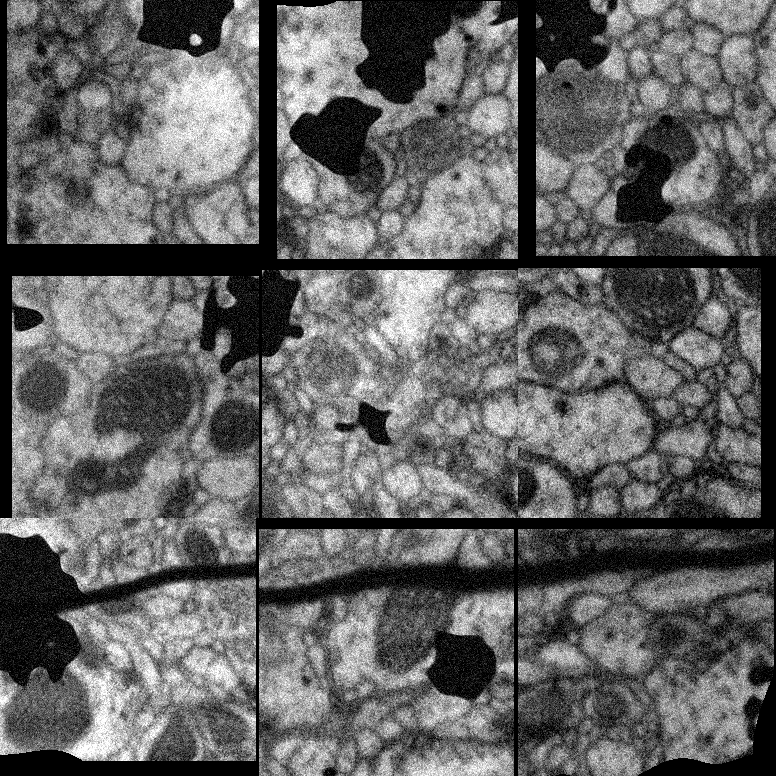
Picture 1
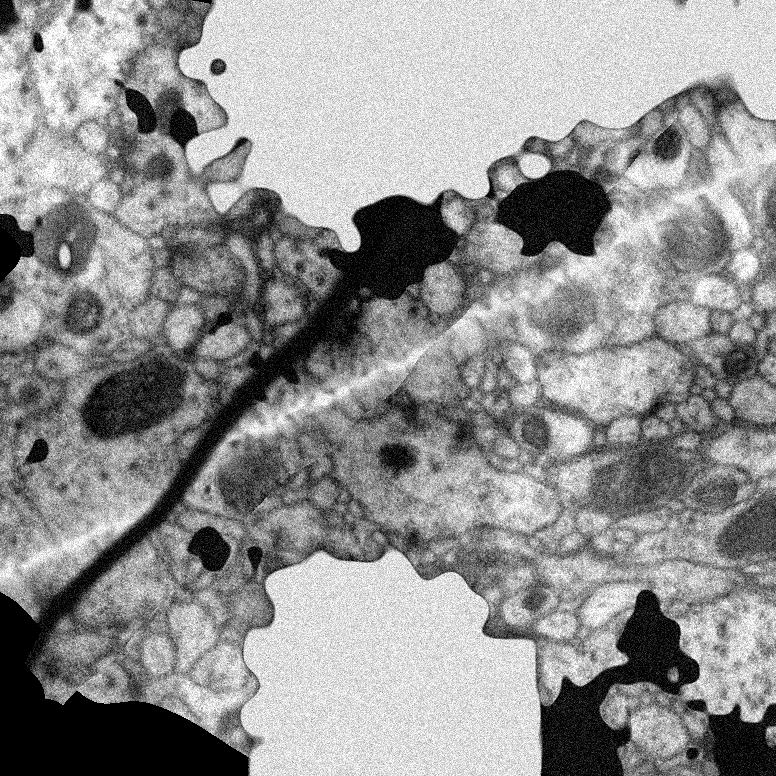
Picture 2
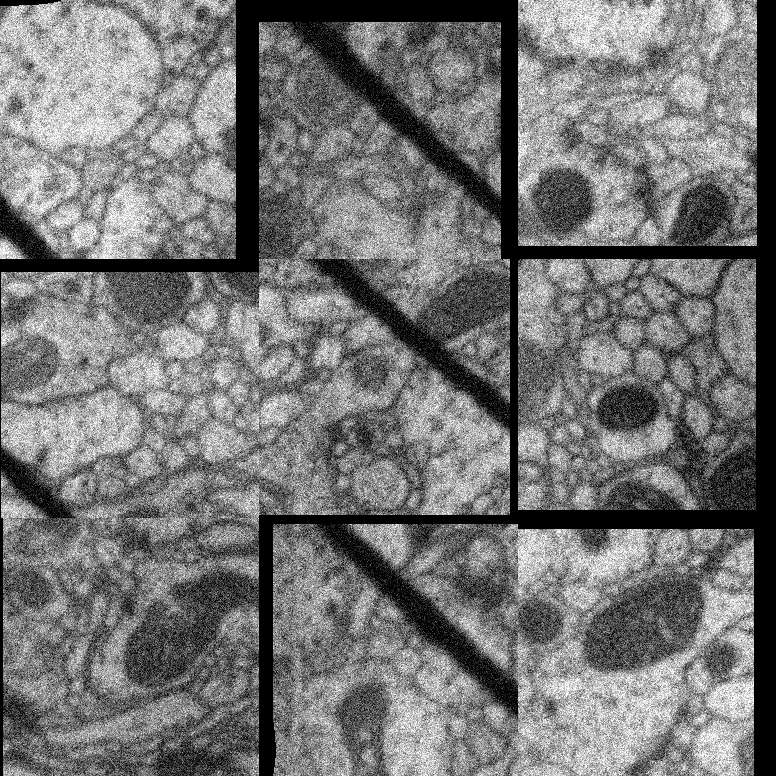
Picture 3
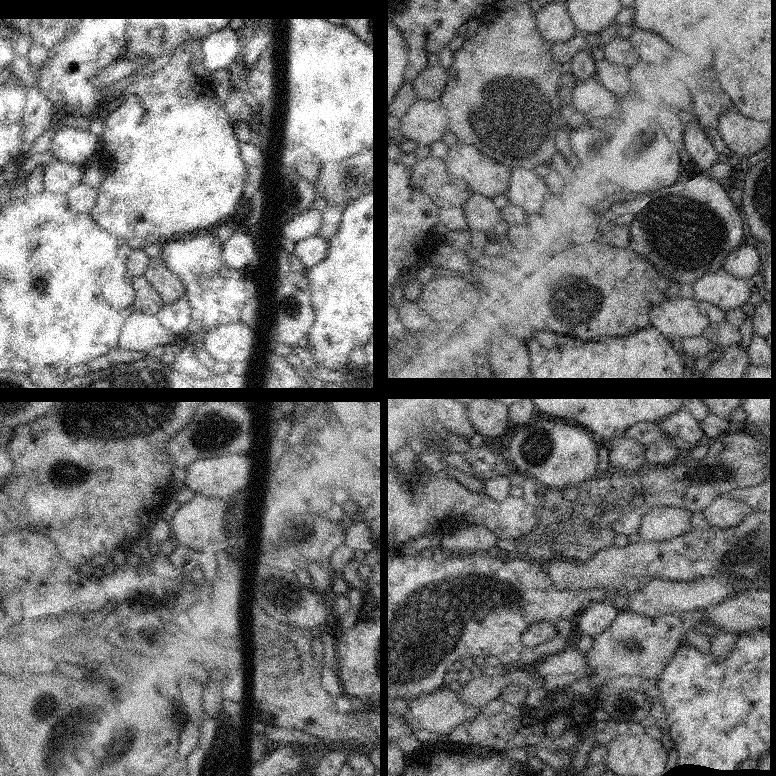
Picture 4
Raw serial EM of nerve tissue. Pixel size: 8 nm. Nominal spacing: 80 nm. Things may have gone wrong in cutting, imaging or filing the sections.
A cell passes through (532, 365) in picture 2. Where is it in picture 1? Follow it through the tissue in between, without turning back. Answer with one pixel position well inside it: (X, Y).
(503, 413)

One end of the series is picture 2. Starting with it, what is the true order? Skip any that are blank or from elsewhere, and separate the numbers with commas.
2, 3, 4, 1

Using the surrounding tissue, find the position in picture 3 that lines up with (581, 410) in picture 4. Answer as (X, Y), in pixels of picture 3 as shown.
(35, 450)

